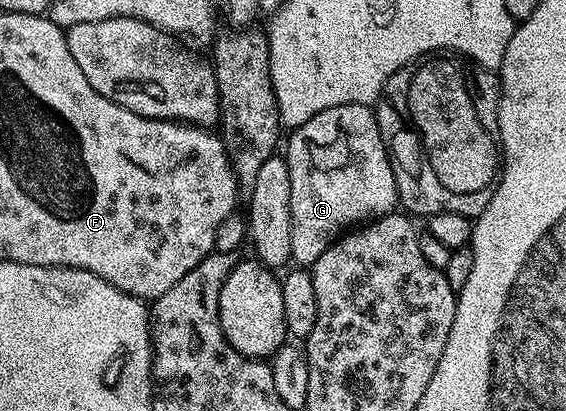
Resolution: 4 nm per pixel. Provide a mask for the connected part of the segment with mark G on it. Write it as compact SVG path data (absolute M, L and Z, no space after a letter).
M346 103L325 109L309 117L305 125L294 128L290 135L285 158L289 165L289 209L293 225L291 259L299 262L296 264L300 268L307 269L348 229L392 214L397 207L399 191L395 188L395 170L391 168L391 156L379 128L379 120L368 104Z

